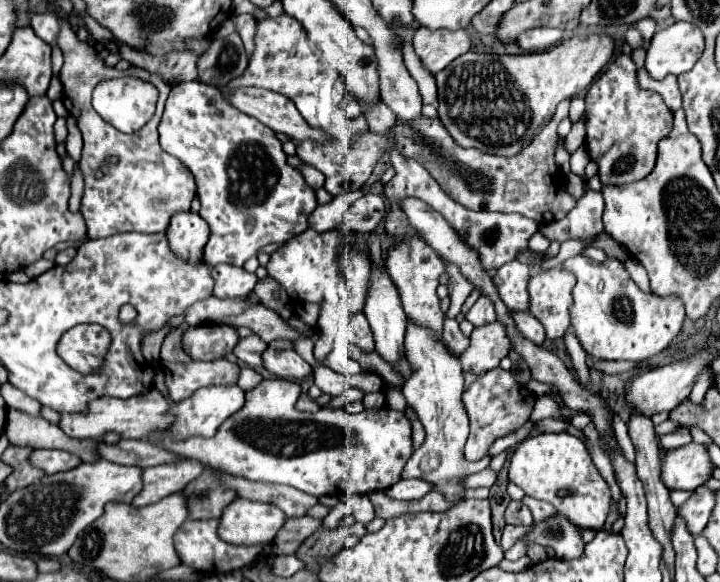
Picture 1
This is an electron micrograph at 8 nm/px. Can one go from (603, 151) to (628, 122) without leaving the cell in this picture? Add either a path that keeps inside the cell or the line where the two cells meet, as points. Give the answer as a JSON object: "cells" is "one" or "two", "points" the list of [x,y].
{"cells":"one","points":[[603,148]]}

